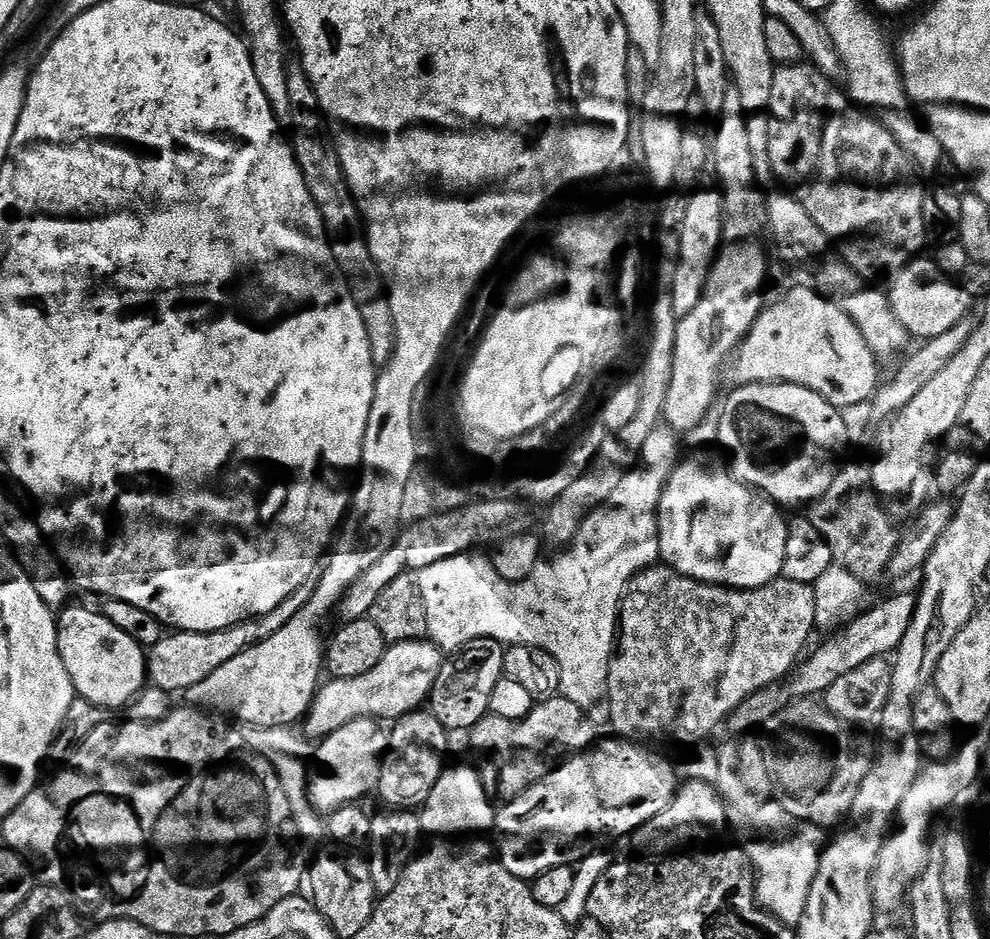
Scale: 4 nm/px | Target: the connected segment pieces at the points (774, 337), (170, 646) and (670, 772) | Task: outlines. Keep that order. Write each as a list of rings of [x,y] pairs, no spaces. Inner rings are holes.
[[[792,286],[790,288],[789,292],[786,293],[781,300],[776,300],[773,304],[771,301],[771,303],[761,311],[760,317],[754,322],[754,326],[750,330],[750,334],[740,343],[740,347],[736,349],[734,363],[731,365],[731,368],[733,367],[733,381],[731,383],[736,386],[743,386],[745,384],[797,384],[803,388],[814,390],[814,394],[826,398],[826,402],[830,402],[835,408],[841,410],[856,408],[859,404],[867,405],[872,397],[875,396],[876,389],[881,383],[882,375],[880,376],[881,365],[878,363],[875,354],[871,352],[870,346],[866,344],[862,332],[835,300],[829,299],[827,296],[820,296],[819,293],[810,288],[799,288],[797,286]]]
[[[312,582],[298,586],[298,590],[294,590],[294,594],[290,594],[290,598],[282,602],[282,606],[270,610],[270,614],[258,614],[254,618],[243,620],[234,626],[226,626],[222,630],[213,632],[169,631],[146,652],[148,680],[151,687],[161,688],[173,694],[179,694],[179,692],[187,694],[190,686],[198,686],[198,682],[210,678],[210,674],[214,674],[218,666],[226,666],[230,658],[238,658],[238,654],[250,650],[250,646],[258,642],[266,642],[266,638],[278,634],[278,630],[282,630],[282,626],[286,626],[286,622],[290,622],[290,618],[294,618],[294,614],[298,614],[298,610],[302,610],[306,602],[310,602],[315,589],[315,583]]]
[[[611,738],[612,740],[604,740],[594,748],[585,749],[576,756],[570,759],[568,762],[563,761],[560,765],[557,765],[551,772],[543,777],[534,787],[523,793],[521,796],[516,796],[515,799],[509,801],[506,805],[503,805],[496,813],[496,823],[494,825],[495,831],[498,830],[500,834],[499,842],[496,842],[496,850],[498,853],[498,859],[504,869],[509,870],[510,874],[514,874],[518,879],[531,882],[539,877],[541,874],[549,872],[551,869],[569,867],[578,864],[578,861],[584,859],[590,855],[594,850],[602,847],[610,840],[616,838],[627,839],[631,837],[638,829],[644,824],[651,823],[651,820],[658,814],[665,811],[668,808],[670,802],[676,796],[676,793],[680,788],[680,780],[678,777],[677,769],[674,764],[670,764],[666,759],[660,755],[646,749],[645,745],[636,743],[635,741],[625,740],[623,738]]]

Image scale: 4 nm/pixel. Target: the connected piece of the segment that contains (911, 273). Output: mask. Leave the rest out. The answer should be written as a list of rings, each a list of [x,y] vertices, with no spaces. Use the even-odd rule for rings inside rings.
[[[914,258],[891,277],[892,285],[886,288],[888,304],[898,322],[906,328],[912,338],[923,342],[946,334],[946,330],[958,326],[958,322],[969,319],[974,298],[954,282],[953,277],[937,266],[935,259]]]

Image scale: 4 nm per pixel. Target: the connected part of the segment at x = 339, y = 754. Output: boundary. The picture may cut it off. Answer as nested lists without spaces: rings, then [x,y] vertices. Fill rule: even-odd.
[[[375,718],[355,720],[342,730],[323,737],[316,752],[317,768],[308,781],[308,801],[312,809],[321,814],[331,814],[347,804],[356,804],[377,787],[381,761],[388,751],[389,733],[385,725]]]

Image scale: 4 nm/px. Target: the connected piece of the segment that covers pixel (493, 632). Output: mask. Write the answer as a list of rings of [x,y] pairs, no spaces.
[[[664,430],[655,438],[646,442],[642,446],[642,454],[636,465],[622,478],[622,483],[618,485],[618,490],[610,494],[608,501],[601,508],[596,508],[584,520],[583,526],[578,530],[578,534],[572,540],[572,543],[563,549],[564,552],[556,561],[551,564],[548,558],[541,559],[538,566],[534,566],[534,574],[526,578],[520,584],[506,582],[498,570],[494,570],[491,559],[484,554],[465,554],[446,558],[442,562],[434,562],[434,566],[426,566],[426,570],[418,573],[420,589],[422,590],[422,602],[426,602],[426,626],[428,627],[427,639],[431,640],[441,652],[445,654],[455,654],[468,647],[473,640],[499,640],[505,646],[514,644],[525,644],[526,646],[538,646],[546,650],[546,654],[554,657],[554,662],[558,662],[560,667],[560,691],[559,695],[565,696],[570,702],[574,702],[578,707],[585,710],[592,710],[595,704],[603,705],[608,695],[608,664],[612,660],[612,653],[616,650],[618,639],[618,613],[620,611],[620,602],[624,598],[624,593],[628,590],[628,584],[638,573],[645,572],[646,569],[653,567],[660,560],[660,499],[664,493],[664,488],[668,480],[672,477],[672,471],[676,465],[681,463],[680,456],[681,437],[671,430]]]

